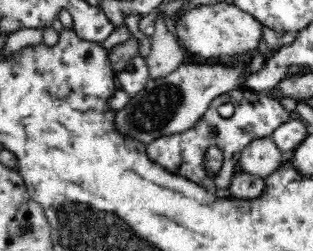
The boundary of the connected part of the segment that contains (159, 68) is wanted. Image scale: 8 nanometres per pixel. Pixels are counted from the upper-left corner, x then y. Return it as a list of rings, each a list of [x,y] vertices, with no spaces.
[[[166,19],[156,20],[155,32],[151,39],[150,53],[145,57],[151,79],[162,78],[174,72],[184,64],[184,49],[178,44],[178,39],[168,31]]]

